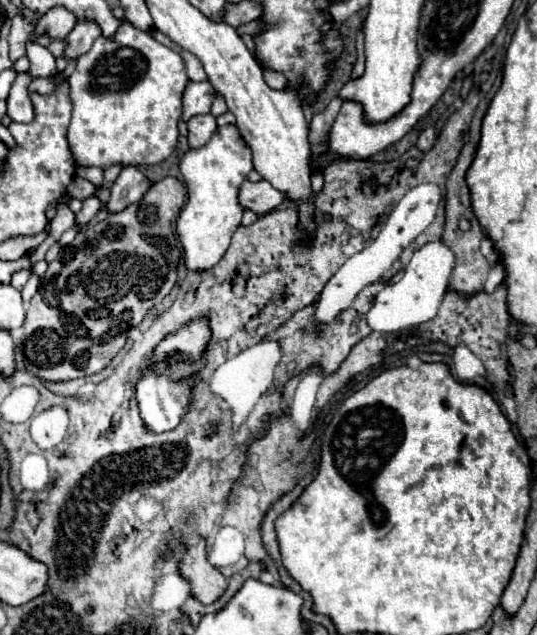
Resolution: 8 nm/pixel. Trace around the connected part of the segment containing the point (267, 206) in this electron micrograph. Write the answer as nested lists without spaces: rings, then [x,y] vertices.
[[[261,179],[259,183],[245,181],[245,185],[241,185],[241,205],[245,209],[255,211],[257,215],[265,215],[265,213],[273,211],[285,199],[287,199],[287,195],[283,191],[277,191],[265,179]]]

